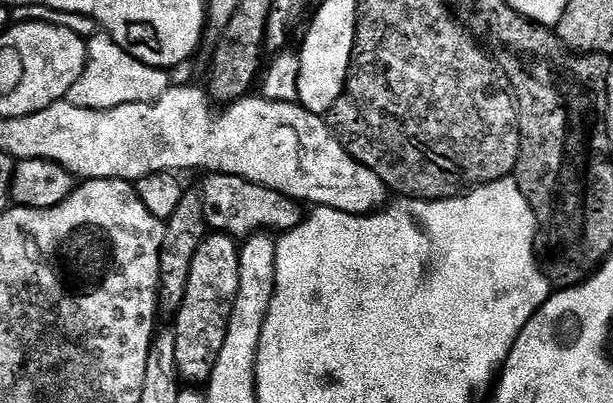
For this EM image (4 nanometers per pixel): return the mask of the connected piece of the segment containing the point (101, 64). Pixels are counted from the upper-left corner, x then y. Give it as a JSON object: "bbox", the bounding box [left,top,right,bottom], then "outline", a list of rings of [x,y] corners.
{"bbox":[66,30,174,110],"outline":[[[100,30],[97,33],[97,36],[91,37],[89,35],[87,37],[88,61],[78,78],[78,82],[74,82],[74,86],[70,86],[66,97],[69,104],[82,106],[86,110],[110,110],[114,106],[154,102],[158,98],[162,98],[162,94],[166,94],[168,88],[173,87],[174,80],[168,77],[171,76],[169,69],[146,66],[146,62],[138,62],[138,58],[126,54],[126,50],[122,50],[122,46],[118,46],[118,42],[114,42],[114,38],[110,38],[107,32]]]}

